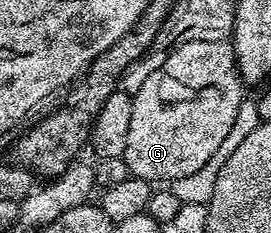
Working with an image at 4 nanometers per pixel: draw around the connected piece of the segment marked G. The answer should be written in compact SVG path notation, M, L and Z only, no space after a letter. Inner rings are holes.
M191 41L187 45L179 45L177 50L169 54L167 61L163 61L163 65L159 65L159 69L155 69L147 81L143 81L143 89L133 96L131 129L127 132L127 149L123 156L130 176L161 185L187 177L187 173L195 173L195 169L207 165L215 149L219 149L231 130L235 113L239 113L239 105L247 95L244 89L242 77L237 72L232 42Z

